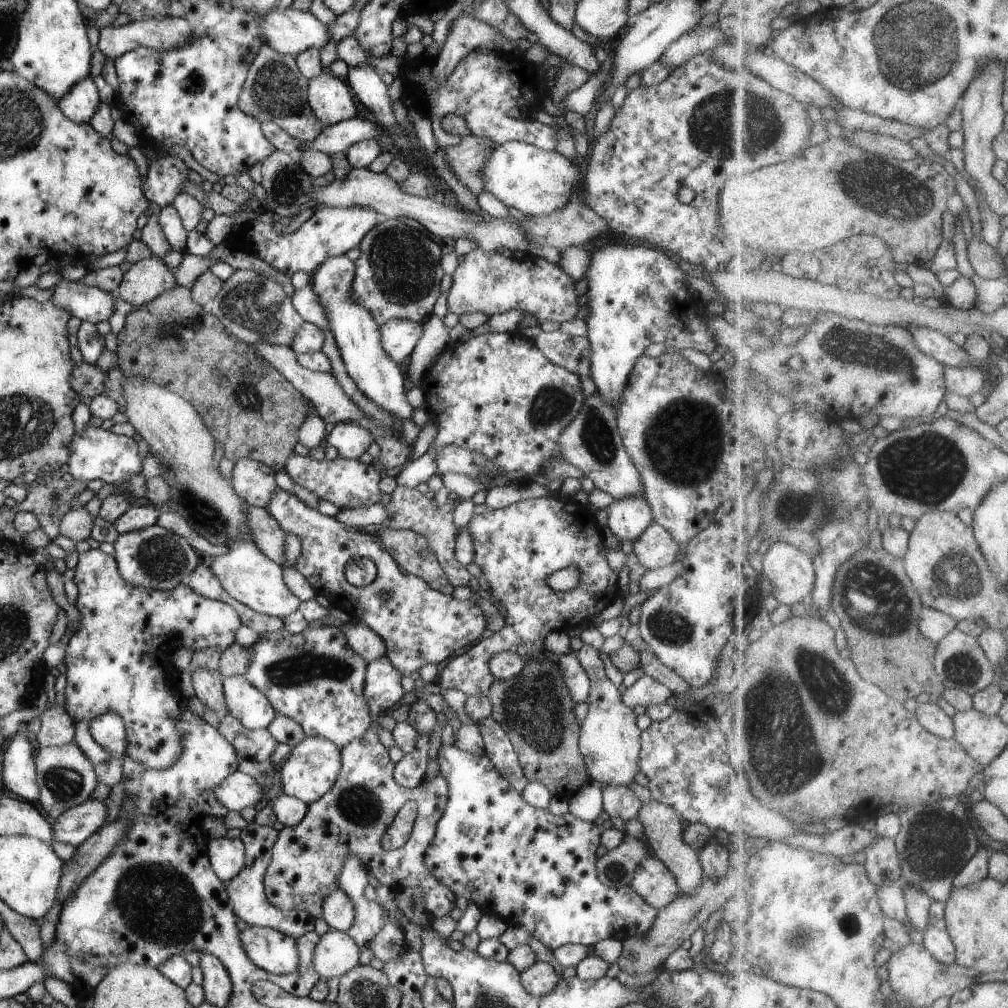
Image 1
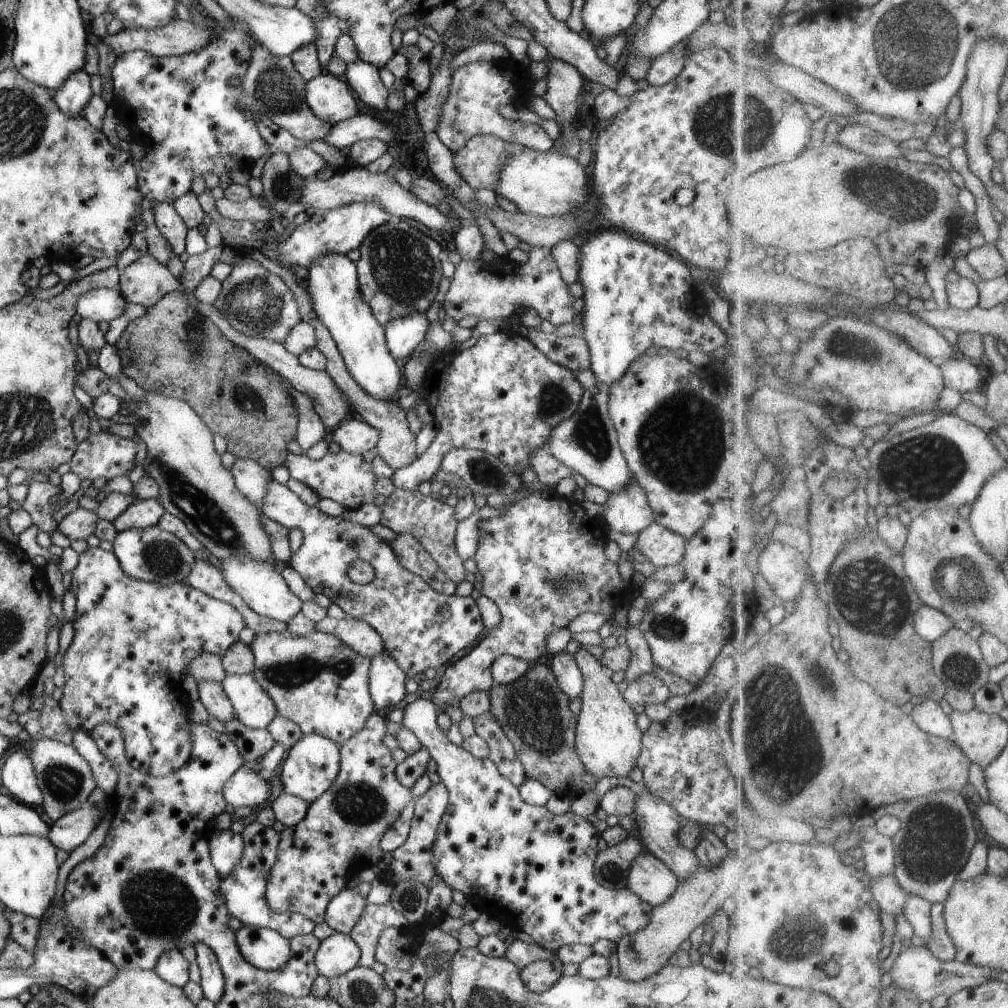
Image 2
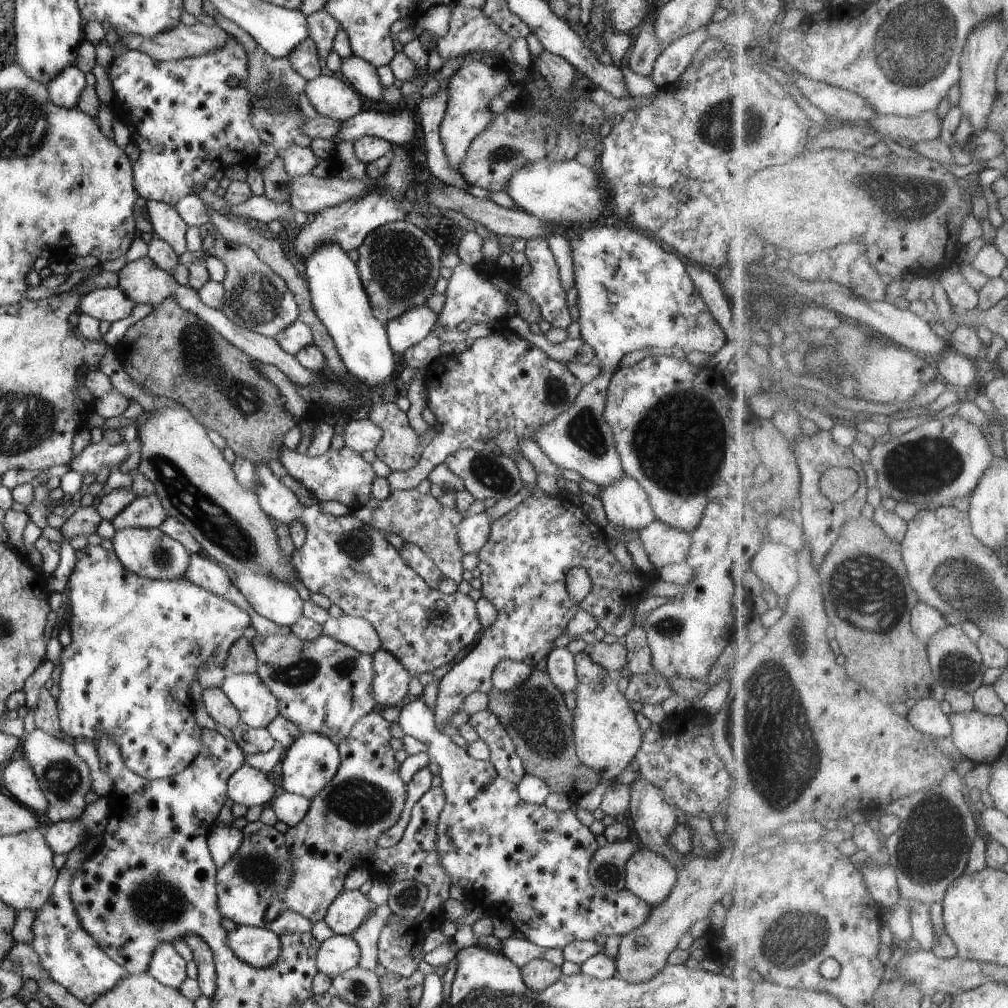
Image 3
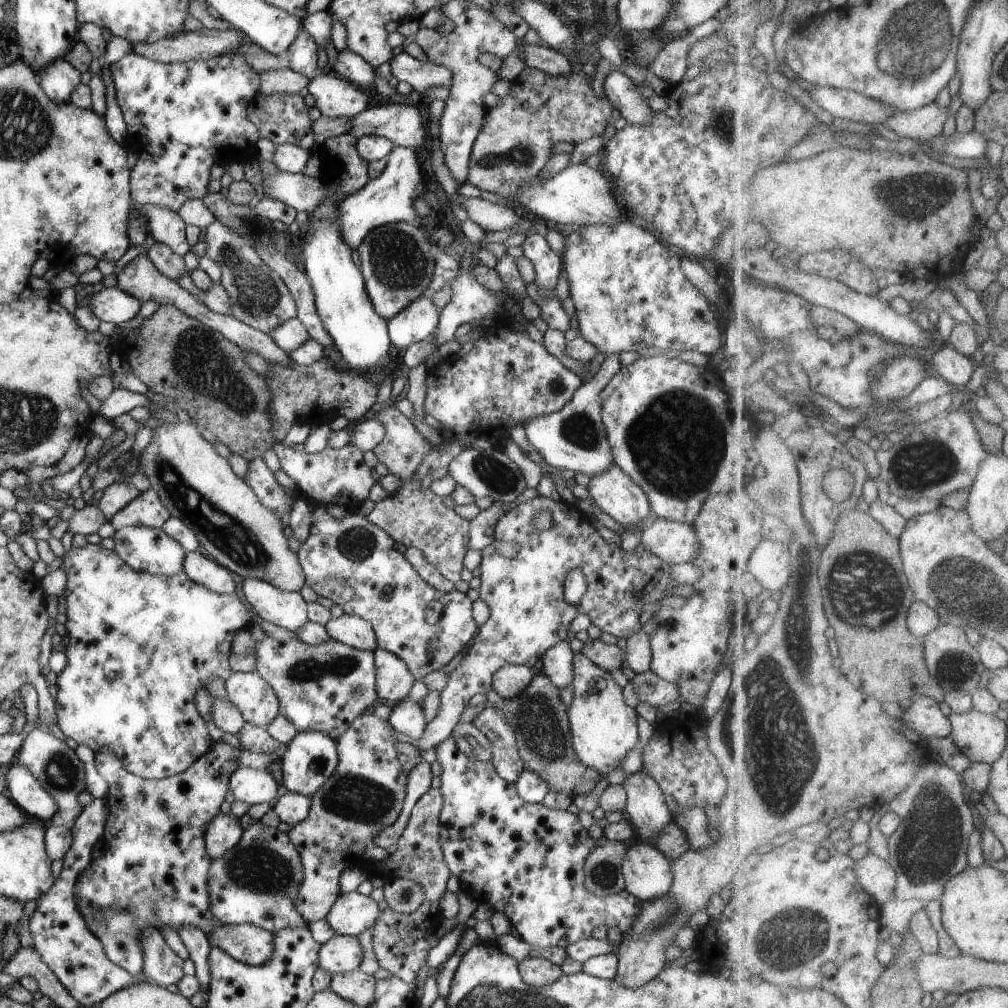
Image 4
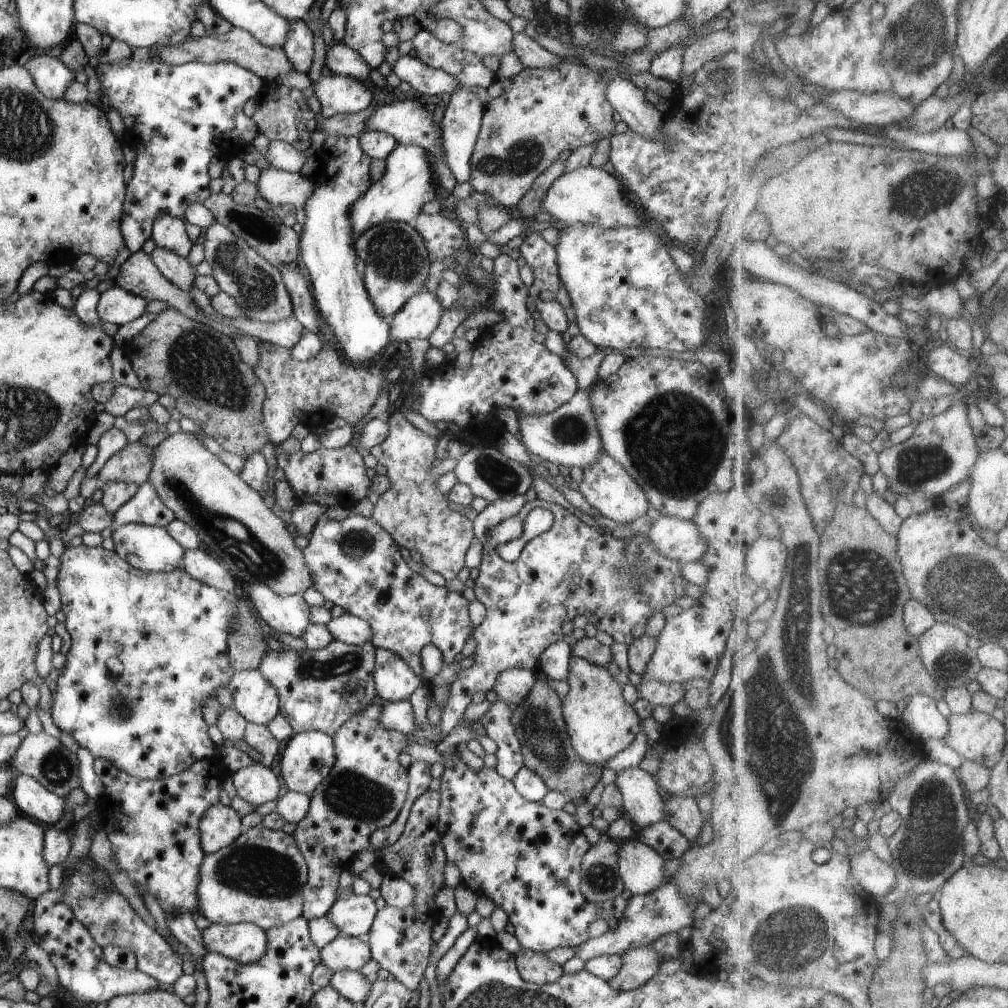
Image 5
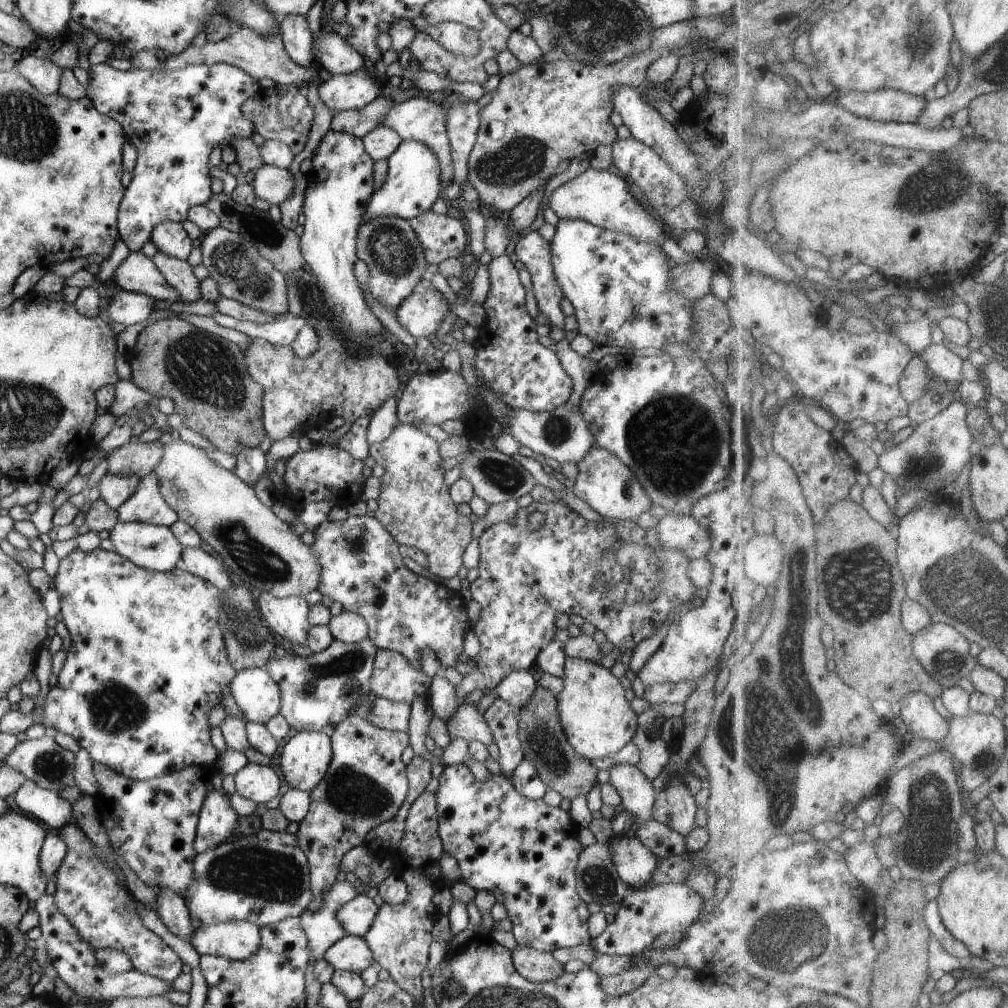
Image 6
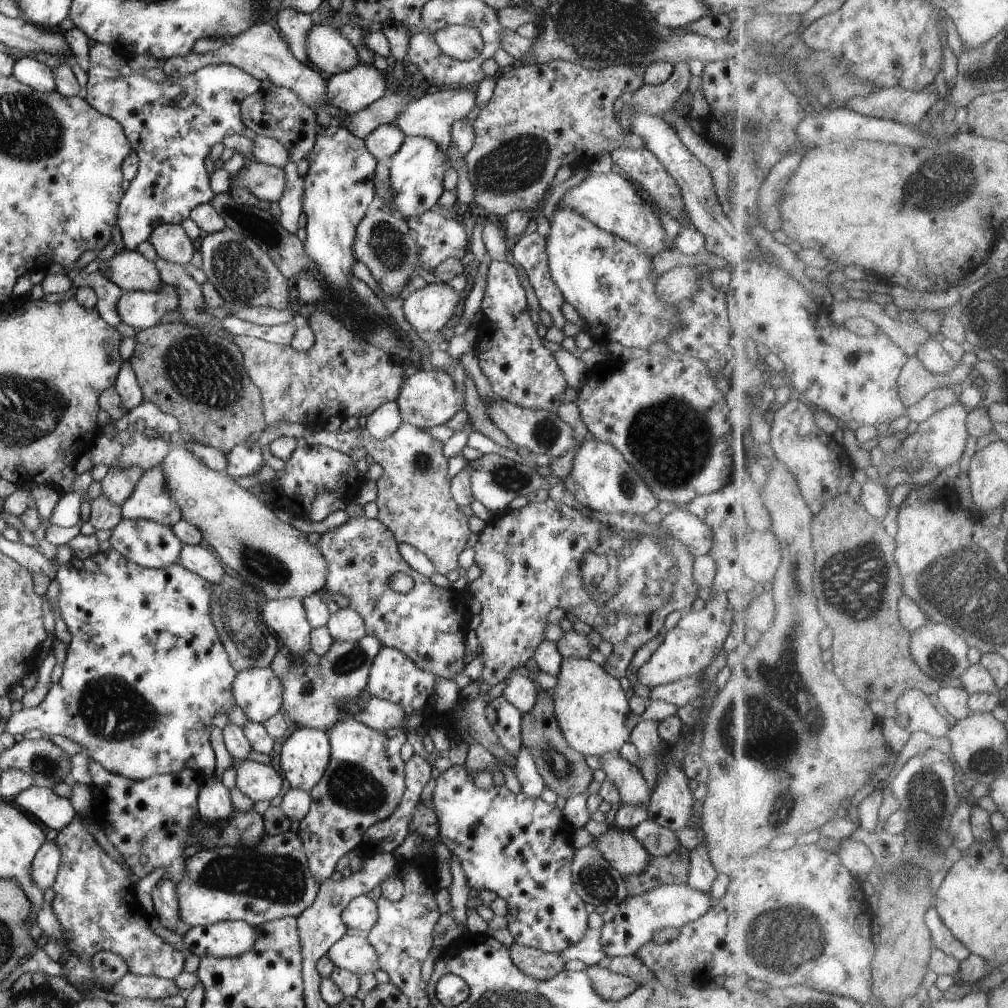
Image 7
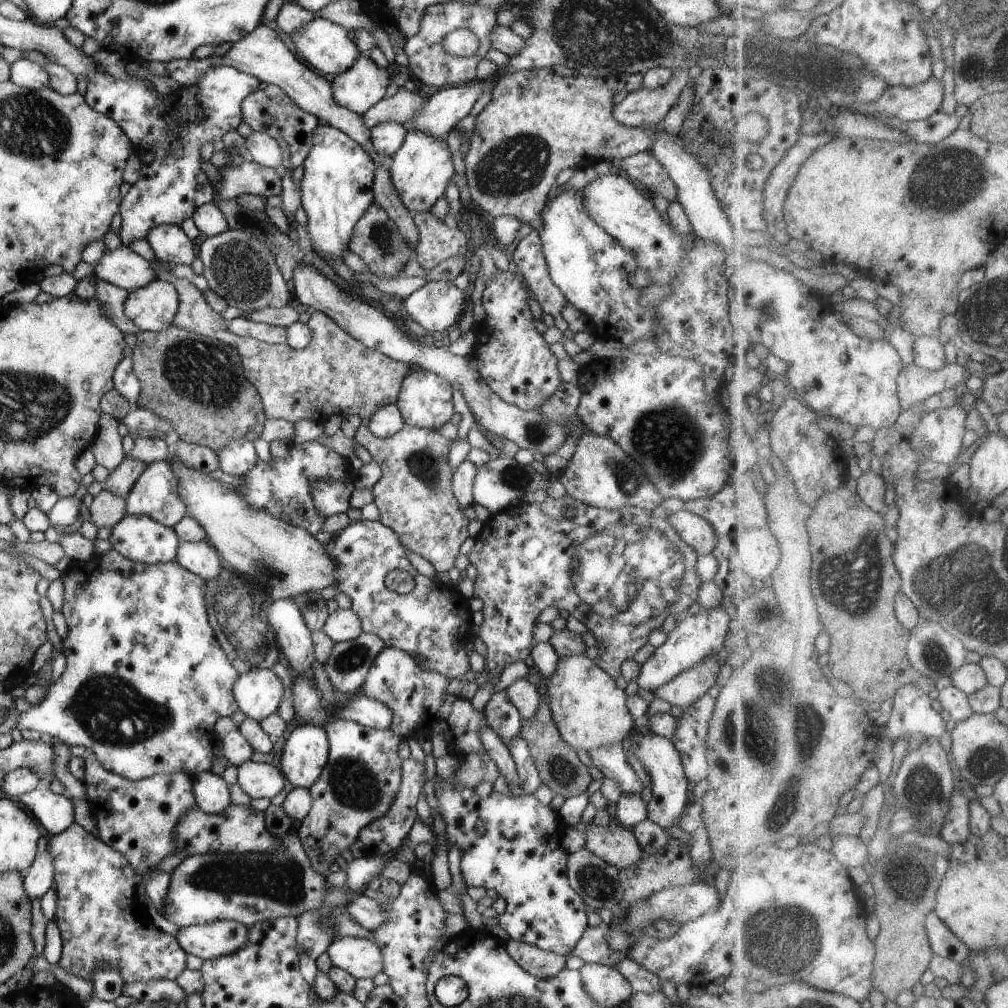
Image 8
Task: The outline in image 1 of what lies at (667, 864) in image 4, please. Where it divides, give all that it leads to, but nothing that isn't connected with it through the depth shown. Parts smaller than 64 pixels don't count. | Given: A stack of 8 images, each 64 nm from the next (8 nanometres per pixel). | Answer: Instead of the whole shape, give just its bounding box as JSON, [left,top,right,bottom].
[629,854,681,909]

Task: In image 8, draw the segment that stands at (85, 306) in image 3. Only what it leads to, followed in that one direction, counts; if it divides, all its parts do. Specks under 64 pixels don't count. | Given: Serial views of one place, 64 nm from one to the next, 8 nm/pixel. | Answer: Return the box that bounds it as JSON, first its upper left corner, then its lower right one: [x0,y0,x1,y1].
[124,278,178,333]

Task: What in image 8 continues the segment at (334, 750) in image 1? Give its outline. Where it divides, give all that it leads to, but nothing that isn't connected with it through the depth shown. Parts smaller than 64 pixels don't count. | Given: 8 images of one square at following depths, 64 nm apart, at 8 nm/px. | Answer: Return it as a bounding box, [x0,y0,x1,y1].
[280,723,329,789]

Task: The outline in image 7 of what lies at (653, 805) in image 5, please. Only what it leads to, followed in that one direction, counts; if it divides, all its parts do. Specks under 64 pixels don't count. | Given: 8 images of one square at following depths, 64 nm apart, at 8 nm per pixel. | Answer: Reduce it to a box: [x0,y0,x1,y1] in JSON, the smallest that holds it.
[599,751,651,807]

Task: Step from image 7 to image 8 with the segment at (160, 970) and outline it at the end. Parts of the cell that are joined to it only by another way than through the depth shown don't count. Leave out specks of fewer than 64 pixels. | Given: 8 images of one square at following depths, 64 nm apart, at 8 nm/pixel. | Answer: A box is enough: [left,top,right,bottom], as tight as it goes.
[47,823,189,984]

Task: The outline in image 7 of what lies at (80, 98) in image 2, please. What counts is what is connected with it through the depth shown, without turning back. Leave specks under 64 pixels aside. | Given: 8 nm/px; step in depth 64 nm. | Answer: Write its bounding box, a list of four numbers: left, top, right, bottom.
[13,56,55,93]

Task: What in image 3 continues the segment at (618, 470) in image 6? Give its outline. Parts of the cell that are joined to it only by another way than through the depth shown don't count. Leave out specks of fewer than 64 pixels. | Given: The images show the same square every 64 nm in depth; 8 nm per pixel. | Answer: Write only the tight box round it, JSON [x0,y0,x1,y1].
[599,475,656,530]

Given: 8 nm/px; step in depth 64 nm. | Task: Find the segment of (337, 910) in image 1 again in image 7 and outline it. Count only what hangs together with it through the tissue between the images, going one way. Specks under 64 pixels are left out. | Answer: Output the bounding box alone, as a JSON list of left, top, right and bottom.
[341,894,379,933]

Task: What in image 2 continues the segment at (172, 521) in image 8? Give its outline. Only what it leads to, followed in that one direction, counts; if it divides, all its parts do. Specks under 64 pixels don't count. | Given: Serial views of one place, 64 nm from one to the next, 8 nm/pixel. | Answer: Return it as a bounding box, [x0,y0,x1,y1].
[113,499,165,532]

